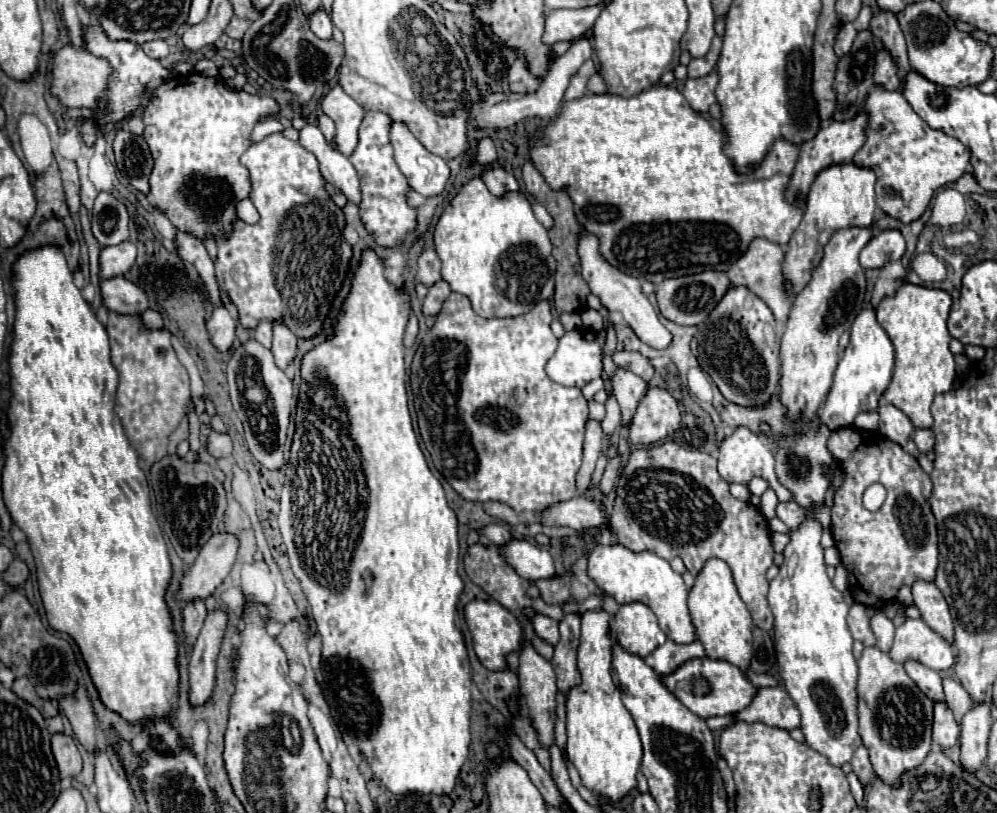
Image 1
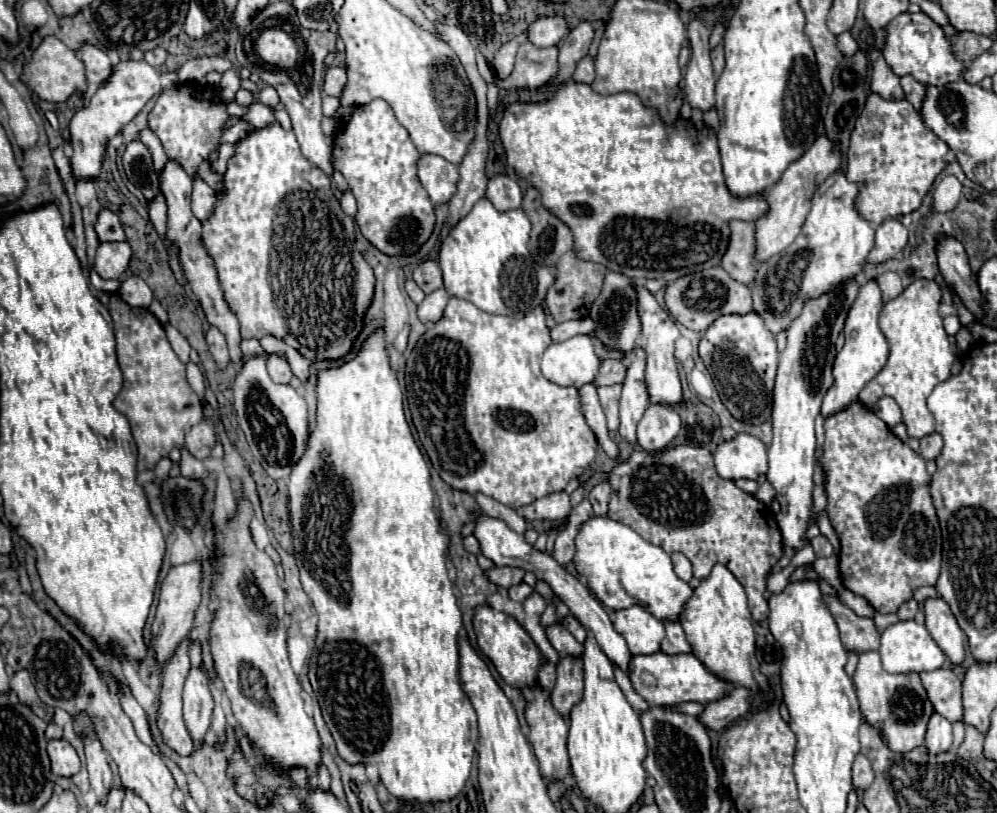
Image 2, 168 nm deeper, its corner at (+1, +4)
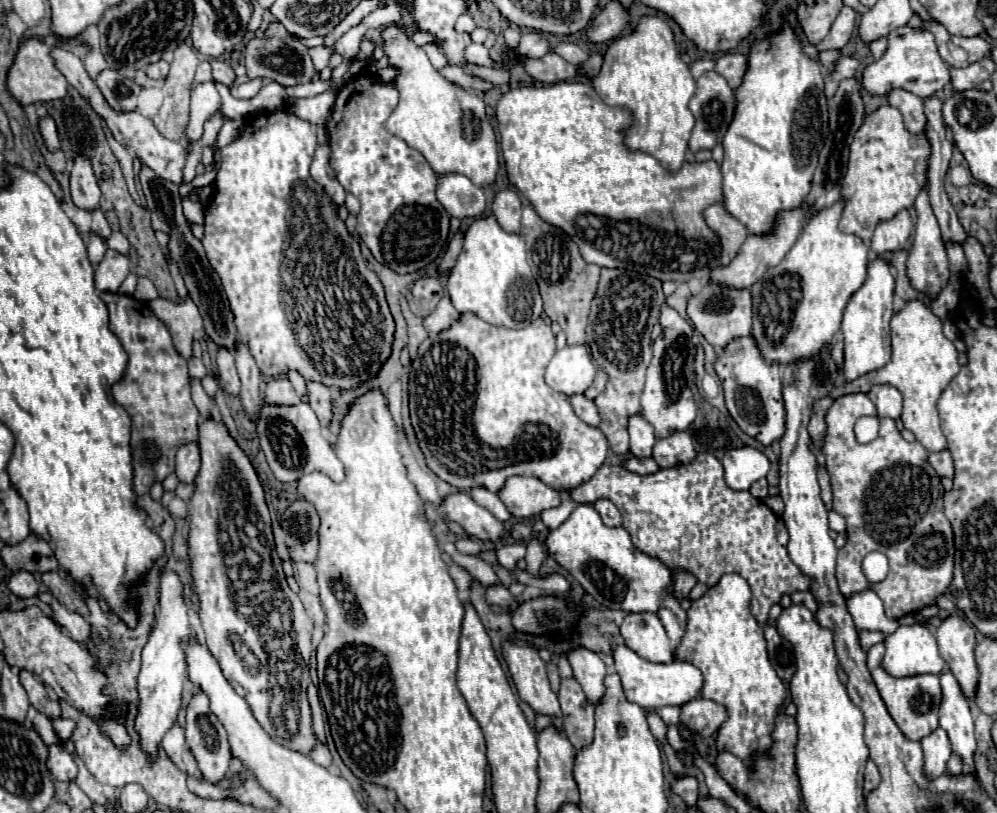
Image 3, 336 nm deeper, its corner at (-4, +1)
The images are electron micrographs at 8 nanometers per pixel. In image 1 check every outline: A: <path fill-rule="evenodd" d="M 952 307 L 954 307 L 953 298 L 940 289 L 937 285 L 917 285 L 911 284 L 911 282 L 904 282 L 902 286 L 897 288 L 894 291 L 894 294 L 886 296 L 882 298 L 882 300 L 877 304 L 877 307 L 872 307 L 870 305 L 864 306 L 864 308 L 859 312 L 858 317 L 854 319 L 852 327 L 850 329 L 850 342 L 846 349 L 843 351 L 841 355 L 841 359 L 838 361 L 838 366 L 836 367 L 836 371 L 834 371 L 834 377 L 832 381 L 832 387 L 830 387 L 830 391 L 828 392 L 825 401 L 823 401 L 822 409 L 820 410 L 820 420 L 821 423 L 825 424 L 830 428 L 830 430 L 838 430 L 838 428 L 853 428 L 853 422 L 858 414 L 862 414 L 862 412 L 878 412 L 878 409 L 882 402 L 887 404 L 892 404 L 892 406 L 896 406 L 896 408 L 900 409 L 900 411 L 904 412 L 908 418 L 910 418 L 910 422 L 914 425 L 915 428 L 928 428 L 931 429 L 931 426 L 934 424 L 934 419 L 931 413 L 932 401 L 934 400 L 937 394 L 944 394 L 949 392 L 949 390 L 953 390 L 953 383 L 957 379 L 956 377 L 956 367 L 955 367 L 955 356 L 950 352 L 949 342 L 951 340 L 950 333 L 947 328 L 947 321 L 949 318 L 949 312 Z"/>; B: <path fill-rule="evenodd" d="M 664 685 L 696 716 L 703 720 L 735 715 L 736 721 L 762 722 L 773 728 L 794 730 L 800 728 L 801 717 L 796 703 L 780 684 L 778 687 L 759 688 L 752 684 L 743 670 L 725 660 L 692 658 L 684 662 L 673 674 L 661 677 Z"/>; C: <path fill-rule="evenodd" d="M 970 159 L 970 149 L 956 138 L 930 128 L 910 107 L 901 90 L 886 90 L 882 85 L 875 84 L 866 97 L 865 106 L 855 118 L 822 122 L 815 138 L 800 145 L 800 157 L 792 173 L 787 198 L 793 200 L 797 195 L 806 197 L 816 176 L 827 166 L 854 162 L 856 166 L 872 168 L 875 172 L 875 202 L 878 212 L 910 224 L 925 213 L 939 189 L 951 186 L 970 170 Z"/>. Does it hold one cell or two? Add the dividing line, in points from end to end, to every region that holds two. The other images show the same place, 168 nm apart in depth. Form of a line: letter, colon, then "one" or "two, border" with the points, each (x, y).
A: two, border (874, 308), (875, 318), (889, 337), (894, 351), (891, 380), (883, 393), (883, 401)
B: two, border (757, 689), (755, 696), (749, 704), (735, 715)
C: two, border (862, 110), (867, 114), (866, 137), (853, 155), (852, 161)

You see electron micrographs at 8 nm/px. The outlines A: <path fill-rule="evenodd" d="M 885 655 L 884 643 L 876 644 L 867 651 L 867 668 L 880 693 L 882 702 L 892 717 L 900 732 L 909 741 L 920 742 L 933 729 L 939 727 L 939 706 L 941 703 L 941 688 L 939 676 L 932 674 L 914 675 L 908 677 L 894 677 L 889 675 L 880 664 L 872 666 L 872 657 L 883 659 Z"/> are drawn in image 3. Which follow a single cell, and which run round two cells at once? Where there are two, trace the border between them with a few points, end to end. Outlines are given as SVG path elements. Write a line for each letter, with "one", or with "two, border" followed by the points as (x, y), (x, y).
A: one

